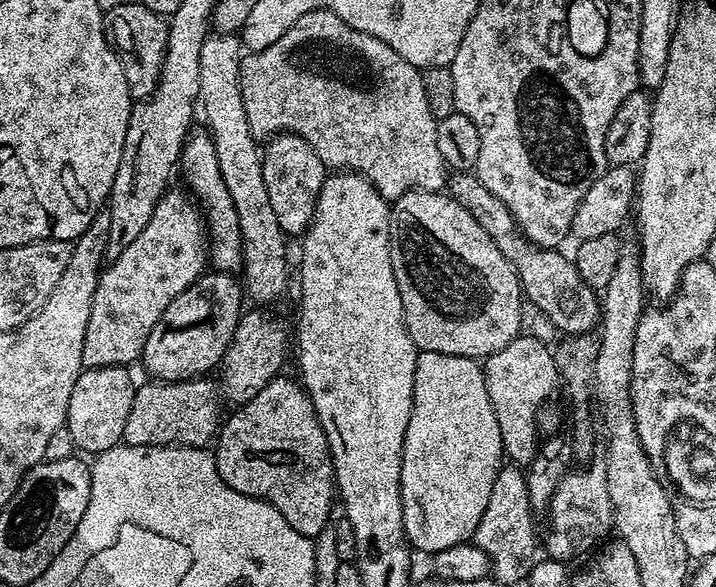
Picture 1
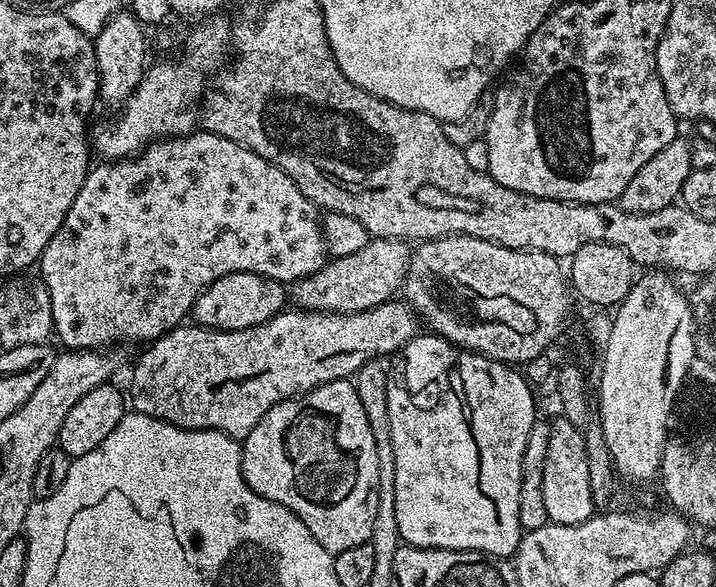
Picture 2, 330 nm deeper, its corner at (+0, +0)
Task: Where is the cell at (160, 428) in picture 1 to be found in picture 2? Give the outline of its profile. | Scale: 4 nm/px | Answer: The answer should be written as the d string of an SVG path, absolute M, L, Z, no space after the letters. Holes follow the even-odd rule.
M400 298L387 300L385 304L380 304L376 308L371 308L365 312L310 312L307 310L285 310L278 313L274 318L270 318L266 322L262 322L253 328L246 330L230 330L223 332L222 330L214 330L213 328L202 328L195 323L188 322L179 328L171 328L165 336L159 336L158 339L151 341L147 345L148 348L140 356L140 361L136 364L136 369L132 372L132 396L130 392L130 404L133 409L147 416L153 416L159 420L170 422L179 428L209 428L215 432L224 432L231 436L233 440L240 442L244 437L250 434L250 430L254 430L254 426L258 423L266 413L280 404L284 400L291 400L293 396L302 396L305 392L314 390L318 386L322 386L326 382L334 382L335 380L347 380L356 375L356 371L360 369L367 360L380 360L384 356L391 357L393 354L405 348L412 339L418 335L418 317L412 311L411 304Z

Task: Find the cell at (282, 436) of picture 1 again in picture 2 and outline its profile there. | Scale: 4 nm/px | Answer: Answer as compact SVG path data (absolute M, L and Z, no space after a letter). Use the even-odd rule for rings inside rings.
M351 379L326 382L314 390L305 392L302 396L293 396L275 404L261 420L256 423L254 430L244 437L240 444L240 461L242 462L242 478L254 494L266 498L270 502L278 502L290 509L297 518L314 534L314 538L327 552L333 554L342 550L350 550L350 546L358 546L371 541L374 530L374 514L378 514L378 450L374 450L374 434L370 434L370 422L366 422L366 410L362 410L362 402L358 402L358 394Z

